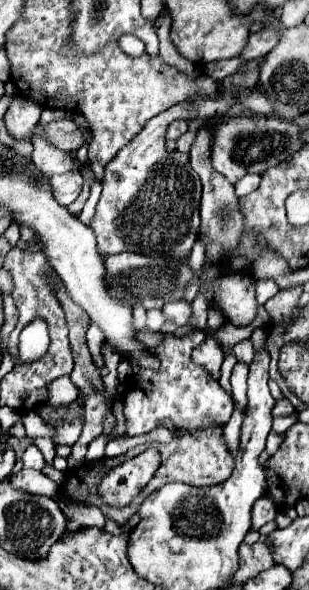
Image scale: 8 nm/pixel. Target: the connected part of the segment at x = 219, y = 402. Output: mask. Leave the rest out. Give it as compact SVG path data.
M201 328L182 338L166 336L164 342L154 348L162 362L160 376L156 376L156 372L140 370L140 376L136 376L136 380L128 380L128 390L124 396L128 436L156 430L160 428L162 420L174 420L174 428L182 428L188 432L210 428L214 424L226 424L230 420L230 414L234 412L232 396L224 392L224 388L218 384L218 380L214 380L214 376L210 376L206 368L198 366L192 360L192 350L196 350L205 338L205 331Z

